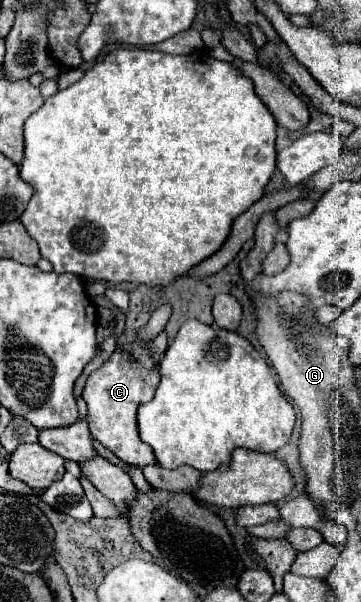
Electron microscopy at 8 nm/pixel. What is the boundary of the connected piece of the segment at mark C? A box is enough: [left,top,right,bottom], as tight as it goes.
[83,344,159,468]

